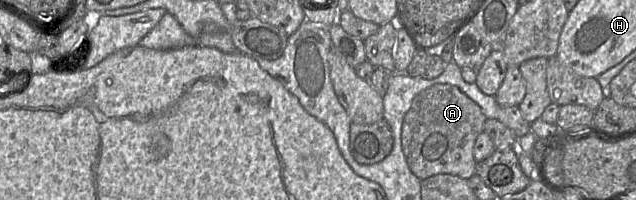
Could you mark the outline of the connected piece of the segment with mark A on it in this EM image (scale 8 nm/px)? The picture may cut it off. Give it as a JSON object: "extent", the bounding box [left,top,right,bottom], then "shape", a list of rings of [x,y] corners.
{"extent":[402,83,487,180],"shape":[[[436,83],[417,94],[402,125],[402,148],[410,170],[424,180],[437,174],[468,179],[476,174],[474,143],[487,118],[480,106],[456,86]]]}

